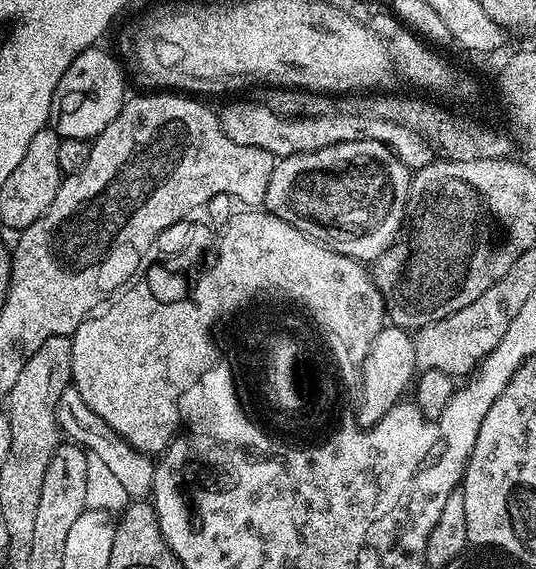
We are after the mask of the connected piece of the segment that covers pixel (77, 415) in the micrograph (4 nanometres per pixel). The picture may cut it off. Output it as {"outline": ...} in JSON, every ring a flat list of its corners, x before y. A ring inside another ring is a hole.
{"outline":[[72,385,66,389,63,397,59,397,57,423,61,426,62,436,66,440,84,448,90,456,103,461,103,465,111,469,112,475,119,481,119,485,123,485,123,489,130,497,145,497,152,492,154,460,148,454,135,451,118,439,105,426,105,422,83,401,83,397,79,397,76,387]]}

